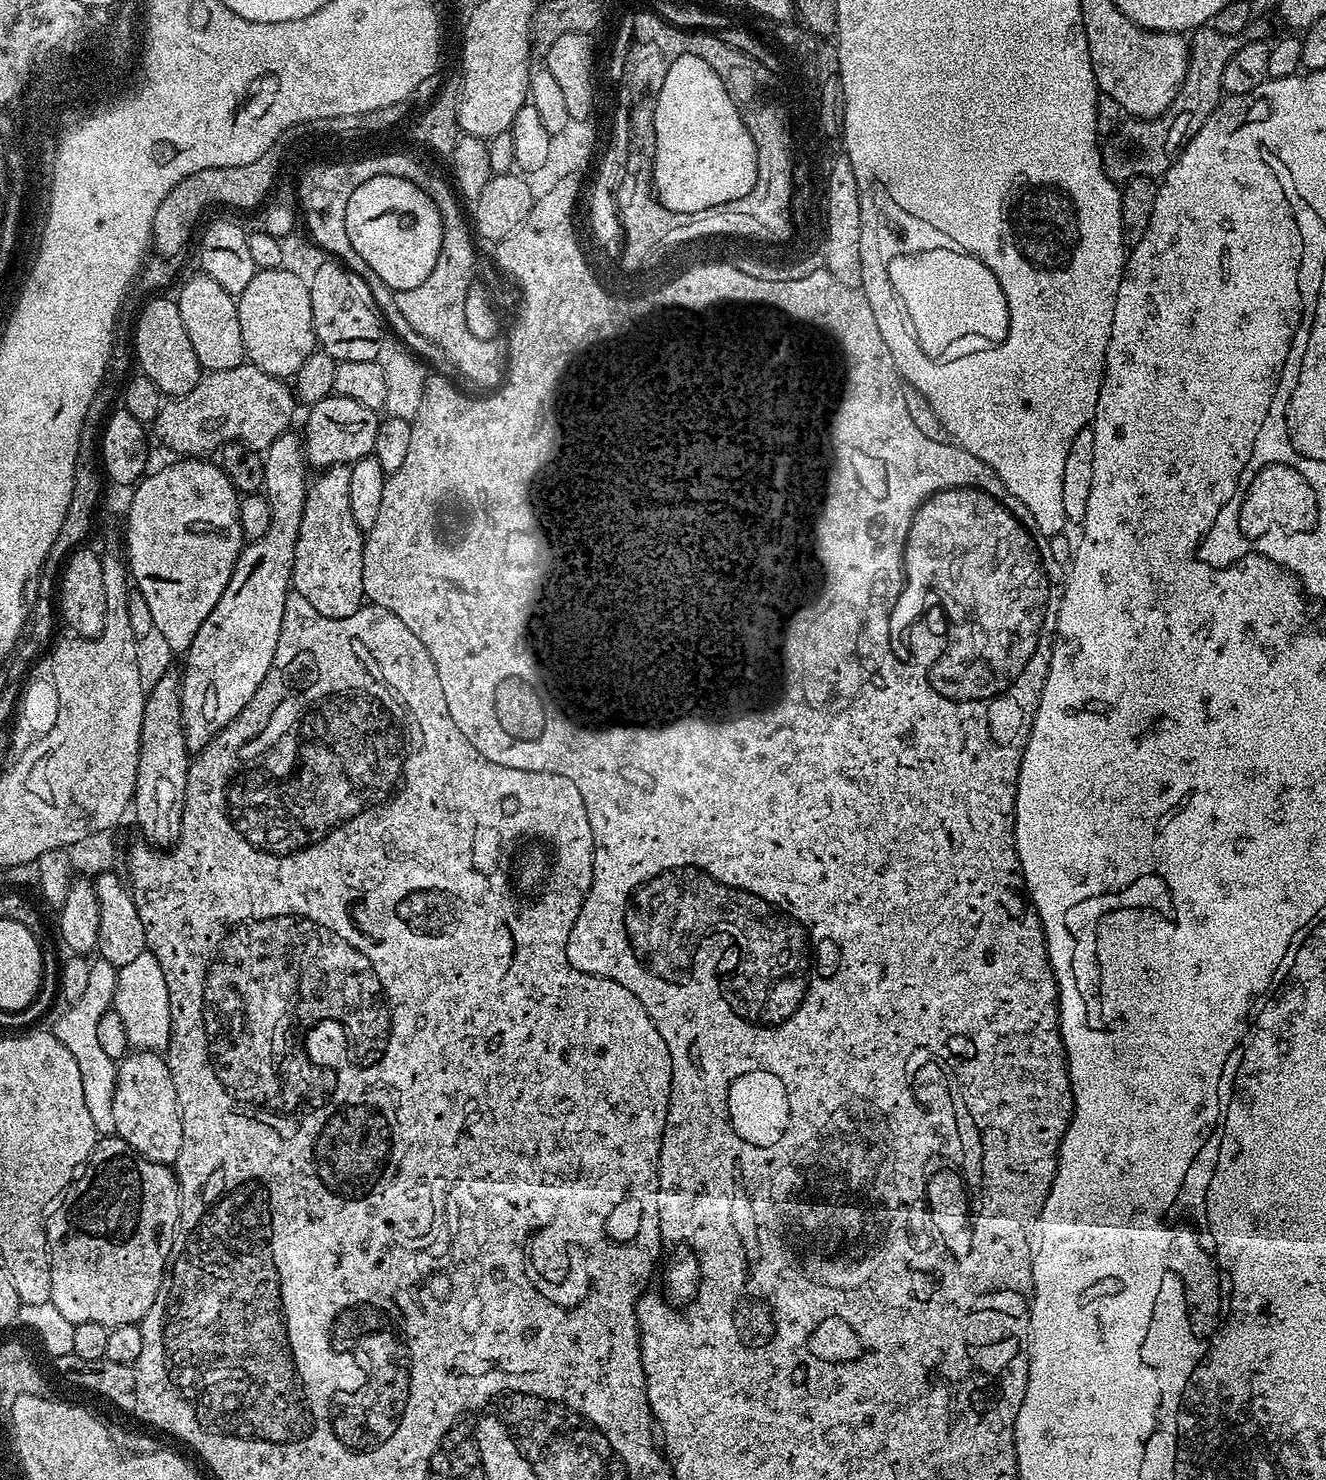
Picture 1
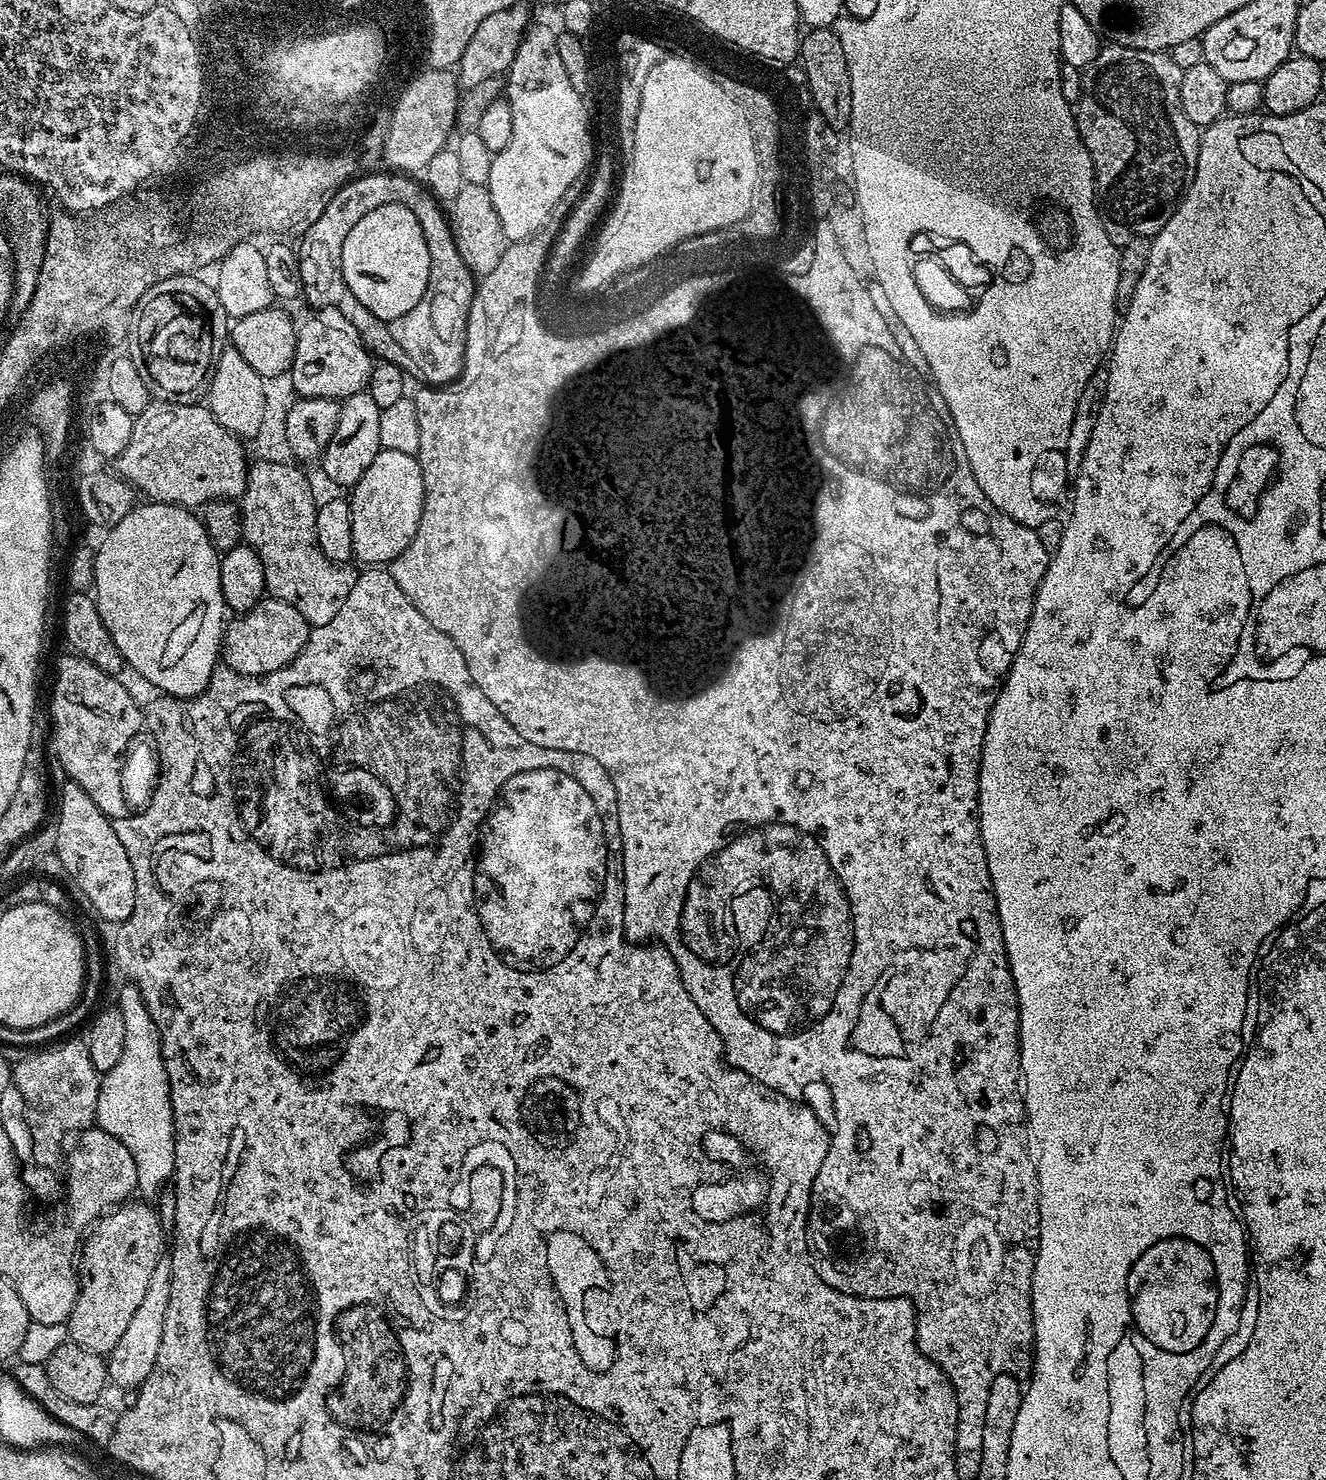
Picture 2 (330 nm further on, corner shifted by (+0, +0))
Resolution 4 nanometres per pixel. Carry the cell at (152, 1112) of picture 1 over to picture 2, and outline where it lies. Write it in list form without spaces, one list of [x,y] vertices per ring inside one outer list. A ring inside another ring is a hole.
[[[165,1254],[158,1258],[154,1274],[150,1274],[150,1286],[146,1286],[146,1295],[142,1297],[138,1310],[134,1310],[122,1338],[118,1338],[118,1346],[107,1353],[108,1378],[113,1385],[135,1389],[154,1370],[154,1362],[158,1362],[158,1346],[162,1346],[162,1326],[166,1326],[166,1306],[170,1306],[171,1281],[172,1258]]]

